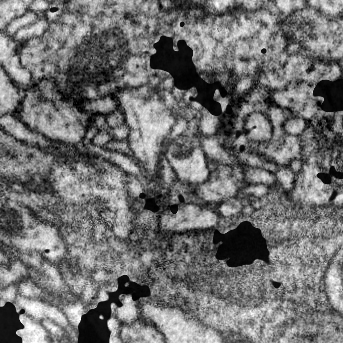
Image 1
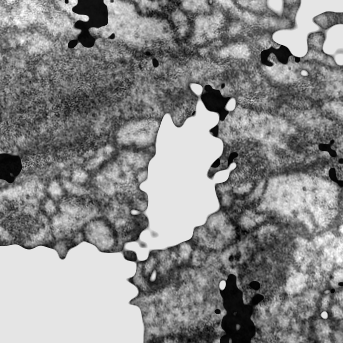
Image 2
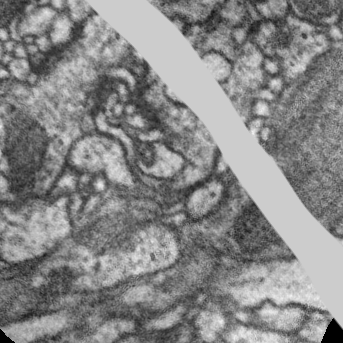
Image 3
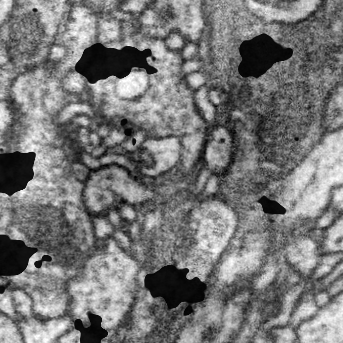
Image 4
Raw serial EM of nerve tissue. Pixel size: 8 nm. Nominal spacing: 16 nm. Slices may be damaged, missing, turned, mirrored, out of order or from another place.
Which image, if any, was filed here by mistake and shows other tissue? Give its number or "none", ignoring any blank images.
none

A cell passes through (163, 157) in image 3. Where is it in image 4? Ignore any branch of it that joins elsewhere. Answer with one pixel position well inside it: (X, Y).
(156, 157)

